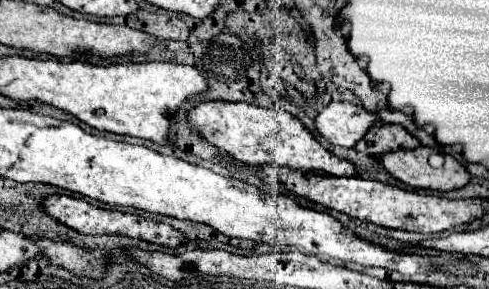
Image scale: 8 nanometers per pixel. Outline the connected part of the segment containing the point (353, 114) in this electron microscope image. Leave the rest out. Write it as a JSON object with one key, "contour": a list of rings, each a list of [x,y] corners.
{"contour":[[[331,102],[315,118],[319,132],[331,144],[347,148],[353,148],[357,140],[361,140],[361,136],[365,136],[365,132],[369,132],[369,128],[377,122],[377,112],[369,112],[351,102]]]}

